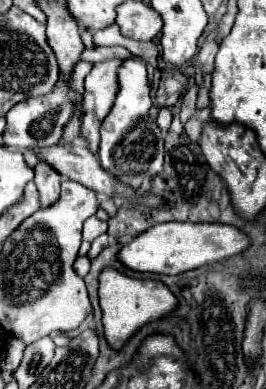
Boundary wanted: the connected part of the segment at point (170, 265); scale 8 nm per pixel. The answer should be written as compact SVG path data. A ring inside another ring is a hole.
M164 222L154 228L148 228L132 242L124 244L118 258L136 272L154 272L154 274L182 274L206 264L226 260L240 254L250 246L250 238L230 224L220 222Z

